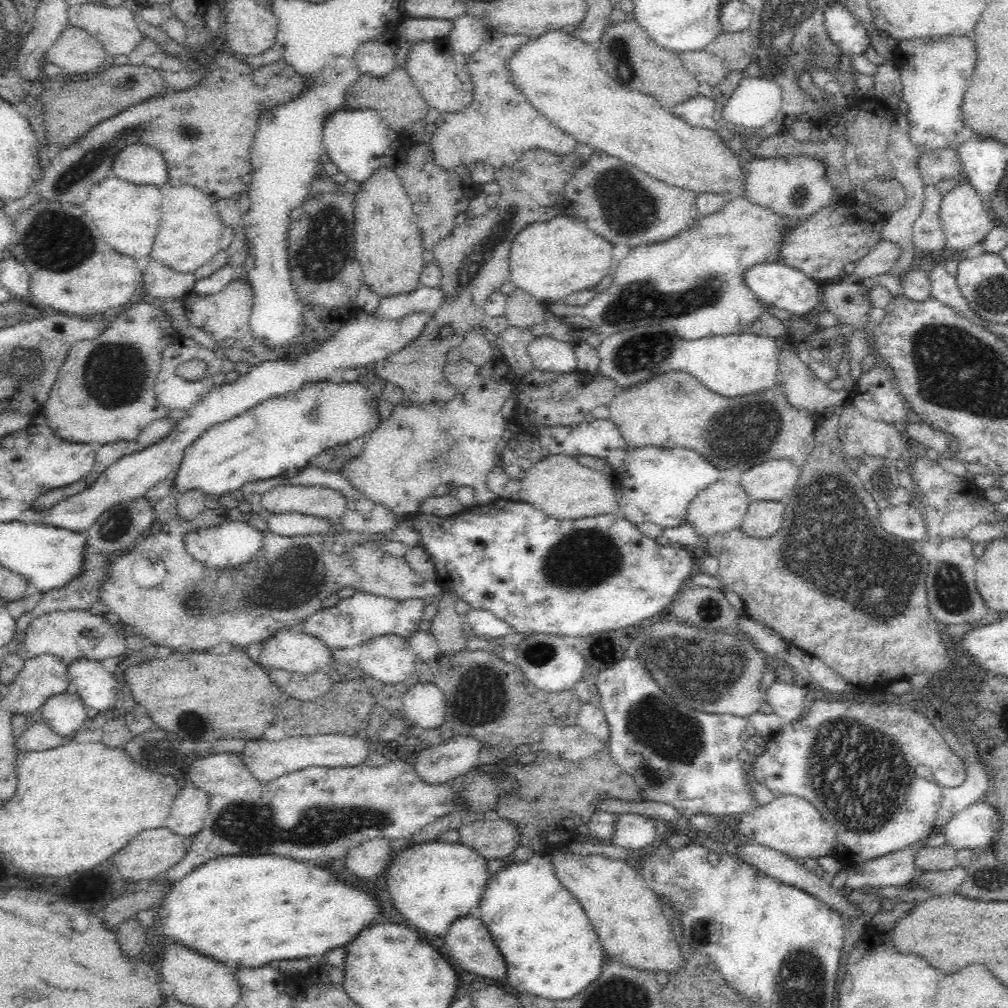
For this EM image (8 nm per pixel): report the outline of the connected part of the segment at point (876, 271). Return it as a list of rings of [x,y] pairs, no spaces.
[[[882,239],[881,242],[866,254],[861,260],[856,261],[855,276],[857,280],[887,274],[896,266],[898,258],[902,256],[902,249],[896,243]]]

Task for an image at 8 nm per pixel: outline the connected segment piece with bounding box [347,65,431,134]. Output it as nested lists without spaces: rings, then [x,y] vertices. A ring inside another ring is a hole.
[[[397,65],[389,75],[383,77],[362,74],[357,80],[358,82],[349,86],[350,90],[347,89],[350,92],[350,106],[352,108],[376,110],[383,121],[400,134],[406,134],[412,124],[425,122],[431,107],[413,83],[410,73],[404,66]],[[352,94],[358,98],[352,98]]]

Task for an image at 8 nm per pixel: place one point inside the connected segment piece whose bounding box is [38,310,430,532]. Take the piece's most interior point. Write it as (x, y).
(363, 340)

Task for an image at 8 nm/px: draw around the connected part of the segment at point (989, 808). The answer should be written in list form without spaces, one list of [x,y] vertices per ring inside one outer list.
[[[982,800],[951,818],[943,830],[950,847],[975,852],[992,849],[1001,829],[1001,816],[994,806]]]

